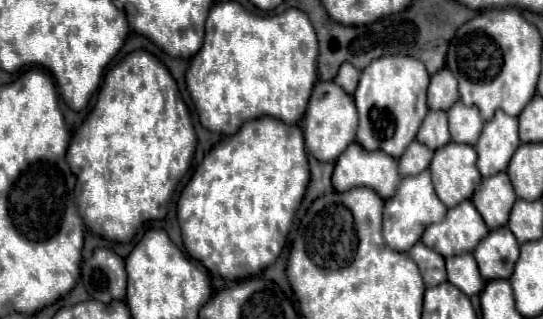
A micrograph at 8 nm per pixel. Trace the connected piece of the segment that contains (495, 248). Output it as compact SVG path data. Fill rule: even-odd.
M508 226L500 230L492 230L488 238L484 238L474 250L474 258L480 266L480 274L486 280L510 278L518 254L520 254L520 244L516 242Z

